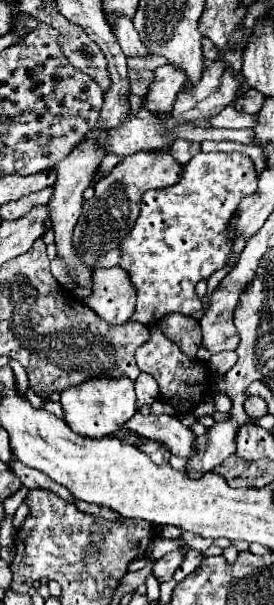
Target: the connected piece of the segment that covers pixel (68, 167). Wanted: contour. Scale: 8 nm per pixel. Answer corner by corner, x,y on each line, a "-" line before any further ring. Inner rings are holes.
82,143
82,147
74,147
72,153
60,161
54,169
58,173
58,179
54,183
54,195
52,199
48,201
50,205
50,211
52,211
52,229
56,233
56,249
58,249
58,255
66,259
68,267
70,267
70,275
80,283
80,285
92,285
92,271
74,255
74,249
72,249
72,229
80,217
80,209
82,209
82,203
84,203
84,197
82,193
92,185
94,181
94,171
100,167
104,155
102,151
98,151
98,143

